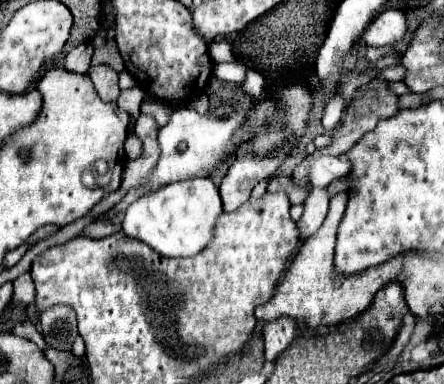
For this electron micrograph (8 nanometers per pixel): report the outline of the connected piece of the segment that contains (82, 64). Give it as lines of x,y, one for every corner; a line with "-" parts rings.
80,44
76,48
70,50
70,54
66,56
64,60
64,68
68,68
70,72
80,72
80,74
86,74
88,68
90,68
90,58
92,58
92,44

